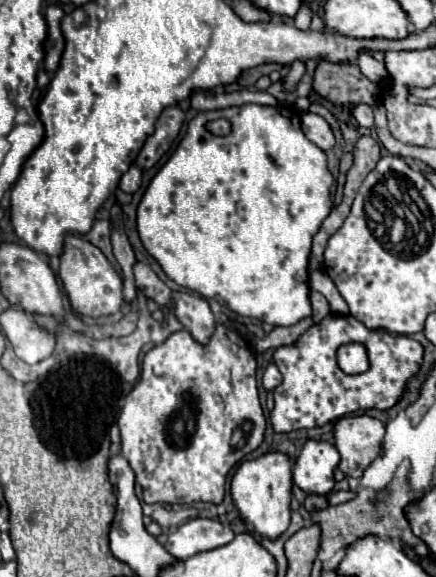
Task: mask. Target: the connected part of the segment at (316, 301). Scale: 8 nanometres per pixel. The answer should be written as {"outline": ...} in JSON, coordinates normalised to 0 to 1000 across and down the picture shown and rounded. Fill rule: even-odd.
{"outline":[[[711,504],[711,525],[716,525],[716,553],[720,553],[720,560],[734,560],[757,542],[752,522],[739,508]]]}

